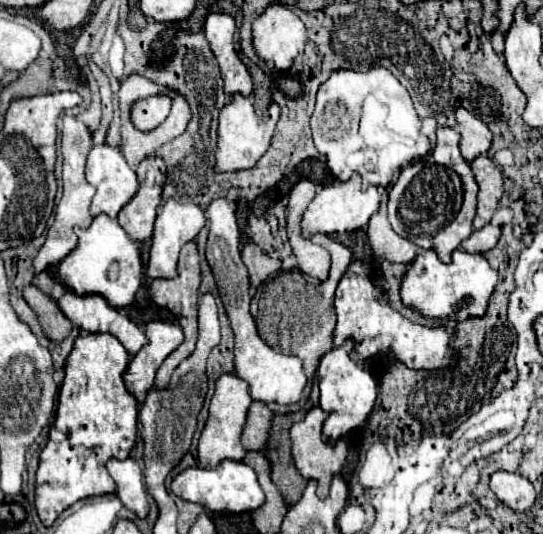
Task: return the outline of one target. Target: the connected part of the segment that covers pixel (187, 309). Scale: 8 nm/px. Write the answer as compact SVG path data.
M186 242L180 250L180 260L178 260L178 276L172 280L152 280L150 284L150 296L152 300L162 306L168 308L180 322L182 330L184 330L184 342L162 362L162 366L156 372L154 378L154 388L164 388L174 372L174 368L186 358L190 356L190 352L194 352L196 348L196 338L198 338L198 324L196 324L196 312L198 312L198 286L200 286L200 262L198 262L198 248L196 242Z

